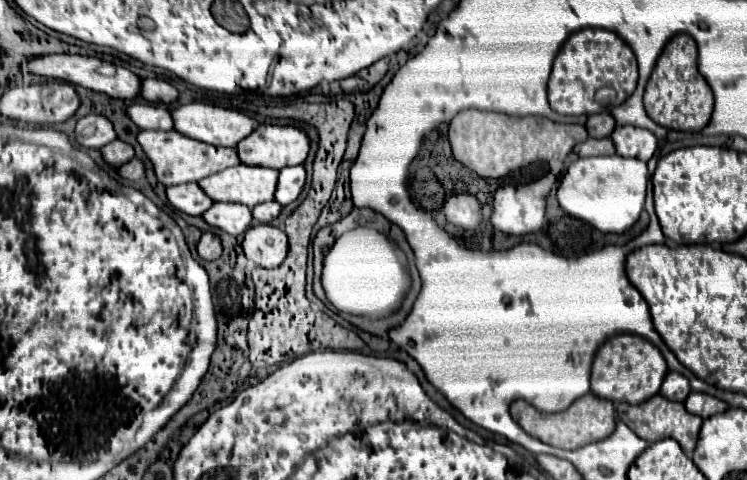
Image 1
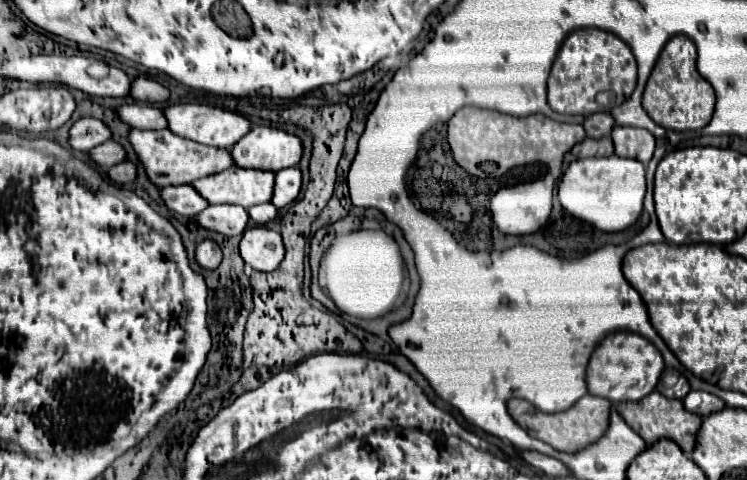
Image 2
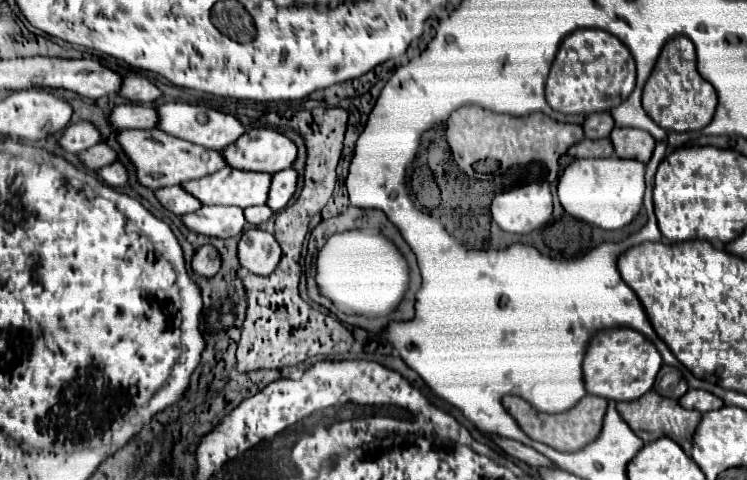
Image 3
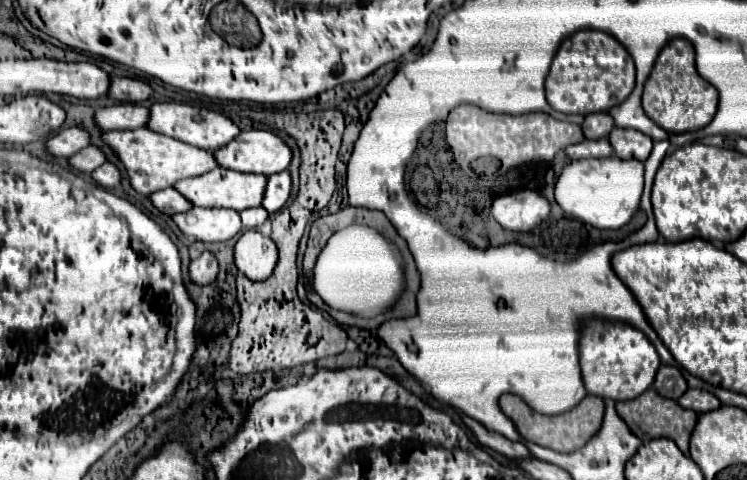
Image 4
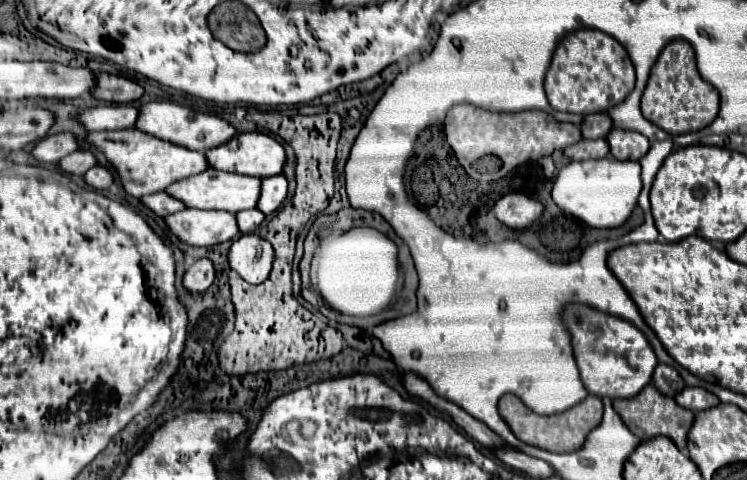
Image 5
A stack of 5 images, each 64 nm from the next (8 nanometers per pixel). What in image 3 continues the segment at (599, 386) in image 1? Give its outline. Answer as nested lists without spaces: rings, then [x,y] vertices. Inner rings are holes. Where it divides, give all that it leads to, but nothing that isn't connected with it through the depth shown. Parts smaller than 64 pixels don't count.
[[[632,328],[598,330],[588,342],[588,350],[582,364],[586,392],[616,402],[634,400],[646,394],[654,386],[660,368],[662,356],[658,354],[656,346]]]

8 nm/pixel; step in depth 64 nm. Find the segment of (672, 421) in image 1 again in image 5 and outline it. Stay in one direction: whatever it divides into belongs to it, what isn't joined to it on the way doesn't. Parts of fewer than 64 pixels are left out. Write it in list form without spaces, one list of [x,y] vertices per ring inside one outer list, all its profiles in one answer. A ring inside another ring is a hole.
[[[654,384],[644,386],[634,398],[618,398],[618,400],[612,400],[612,404],[632,434],[638,434],[642,438],[652,438],[652,436],[662,434],[662,436],[668,436],[678,446],[680,452],[686,452],[686,436],[688,436],[688,430],[692,426],[694,414],[690,410],[678,406],[674,402],[674,398],[660,394]]]

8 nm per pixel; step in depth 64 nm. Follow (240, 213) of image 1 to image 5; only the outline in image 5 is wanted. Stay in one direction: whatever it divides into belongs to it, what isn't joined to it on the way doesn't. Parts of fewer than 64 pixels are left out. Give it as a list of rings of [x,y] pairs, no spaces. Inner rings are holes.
[[[184,208],[164,220],[168,230],[188,246],[214,246],[228,242],[238,234],[234,214],[224,210]]]

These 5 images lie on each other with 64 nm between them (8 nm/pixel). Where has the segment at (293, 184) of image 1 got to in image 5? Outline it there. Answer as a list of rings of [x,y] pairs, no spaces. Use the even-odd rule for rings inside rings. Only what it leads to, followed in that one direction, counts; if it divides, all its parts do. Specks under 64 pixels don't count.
[[[282,174],[274,178],[264,178],[260,186],[260,198],[258,198],[258,210],[264,214],[272,214],[278,210],[278,206],[284,202],[288,192],[288,182]]]

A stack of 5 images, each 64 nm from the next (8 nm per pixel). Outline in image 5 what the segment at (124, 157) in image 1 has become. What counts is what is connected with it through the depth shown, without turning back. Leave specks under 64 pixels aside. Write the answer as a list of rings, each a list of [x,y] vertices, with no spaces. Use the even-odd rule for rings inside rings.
[[[74,152],[74,154],[68,154],[66,158],[62,158],[58,162],[58,168],[70,176],[82,176],[86,170],[90,170],[92,166],[96,164],[92,152]]]

